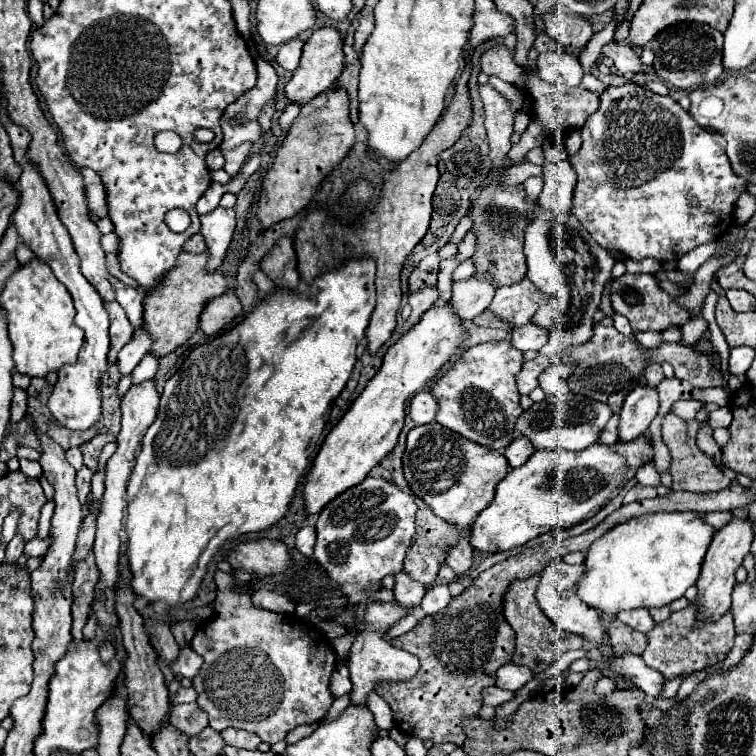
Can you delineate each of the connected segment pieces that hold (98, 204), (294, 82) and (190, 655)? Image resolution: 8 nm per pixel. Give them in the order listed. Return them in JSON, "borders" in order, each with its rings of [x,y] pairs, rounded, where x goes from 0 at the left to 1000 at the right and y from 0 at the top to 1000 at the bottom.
{"borders":[[[[106,222],[106,230],[111,235],[114,243],[114,265],[116,265],[116,275],[130,283],[132,288],[143,286],[143,257],[138,251],[138,241],[132,238],[132,233],[124,225],[116,222]]],[[[431,34],[431,37],[421,37],[418,42],[413,42],[413,48],[405,53],[402,58],[402,69],[399,69],[399,79],[397,79],[397,90],[392,90],[392,95],[386,98],[384,108],[378,111],[378,130],[381,135],[392,135],[392,138],[405,138],[413,130],[418,130],[423,122],[439,116],[444,111],[444,103],[452,95],[455,87],[455,69],[452,69],[452,48],[447,45],[444,37]]],[[[243,854],[238,860],[238,870],[228,878],[228,886],[233,892],[238,889],[243,897],[257,897],[259,889],[265,886],[265,881],[267,881],[267,868],[259,865],[259,862],[254,862],[251,854]]]]}

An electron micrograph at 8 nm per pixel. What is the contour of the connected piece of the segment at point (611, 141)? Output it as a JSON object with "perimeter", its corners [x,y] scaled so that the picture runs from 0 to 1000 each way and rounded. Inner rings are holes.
{"perimeter":[[[839,108],[820,111],[820,114],[807,114],[807,116],[802,116],[802,122],[794,124],[794,143],[791,143],[791,148],[786,148],[775,159],[772,169],[767,172],[767,180],[770,180],[770,196],[751,209],[751,214],[757,217],[757,222],[765,230],[765,241],[762,241],[759,262],[757,262],[757,283],[767,291],[767,296],[780,307],[780,312],[796,328],[815,331],[815,333],[836,341],[836,344],[849,344],[854,339],[862,339],[868,344],[897,344],[899,339],[905,339],[915,328],[921,328],[926,323],[934,323],[939,317],[950,317],[963,302],[971,299],[971,294],[968,294],[971,291],[968,288],[971,267],[984,254],[987,241],[981,235],[976,235],[966,222],[966,214],[963,214],[963,206],[960,206],[960,185],[947,175],[937,175],[937,172],[926,169],[913,156],[913,151],[905,148],[899,143],[899,138],[892,135],[886,127],[870,127],[870,124],[865,124],[865,122],[860,122],[852,114],[839,111]],[[807,198],[810,198],[810,206],[804,212],[802,201],[807,201]]]}

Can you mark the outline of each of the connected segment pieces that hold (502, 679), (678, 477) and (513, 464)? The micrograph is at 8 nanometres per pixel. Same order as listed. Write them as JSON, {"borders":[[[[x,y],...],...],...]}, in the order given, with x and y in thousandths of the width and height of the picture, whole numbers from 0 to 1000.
{"borders":[[[[675,876],[675,878],[667,878],[667,881],[659,884],[659,889],[656,889],[656,907],[667,910],[667,913],[685,915],[704,897],[706,897],[706,889],[698,881]]],[[[884,545],[876,558],[876,579],[886,595],[889,614],[886,614],[886,627],[889,627],[889,648],[907,648],[907,651],[952,651],[966,643],[966,632],[958,630],[955,622],[944,616],[944,611],[923,595],[918,587],[918,579],[907,577],[907,561],[902,553],[897,553],[892,545]]],[[[693,577],[683,579],[683,582],[669,593],[669,598],[667,598],[667,603],[669,603],[675,619],[685,619],[685,616],[690,616],[704,601],[706,601],[704,585],[698,585]]]]}

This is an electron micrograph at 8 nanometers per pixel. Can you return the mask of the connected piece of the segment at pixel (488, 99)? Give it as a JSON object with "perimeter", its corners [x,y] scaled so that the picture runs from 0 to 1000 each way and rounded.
{"perimeter":[[[640,111],[635,114],[635,130],[640,135],[643,146],[643,172],[646,172],[646,185],[648,185],[648,209],[653,222],[667,220],[667,206],[677,196],[675,180],[680,175],[680,153],[683,146],[677,146],[677,138],[672,130],[667,130],[653,114]]]}

